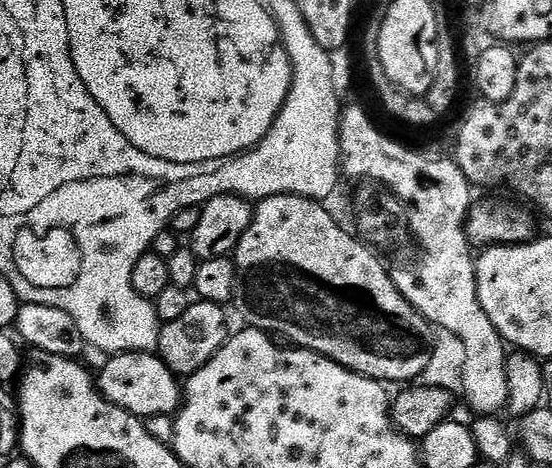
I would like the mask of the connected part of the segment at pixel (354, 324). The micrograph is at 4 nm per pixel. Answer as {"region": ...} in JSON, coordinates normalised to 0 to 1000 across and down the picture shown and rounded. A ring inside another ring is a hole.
{"region":[[[500,417],[471,427],[455,481],[420,547],[429,571],[426,650],[453,701],[482,712],[504,707],[511,726],[525,724],[516,729],[591,759],[667,810],[688,810],[705,823],[761,812],[781,767],[781,692],[723,626],[701,571],[697,579],[696,566],[649,511],[645,500],[630,502],[614,489],[585,434],[572,425]]]}

